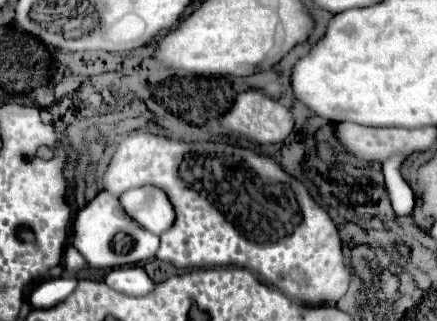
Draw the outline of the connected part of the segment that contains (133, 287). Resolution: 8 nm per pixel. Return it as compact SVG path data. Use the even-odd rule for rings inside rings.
M135 266L113 268L105 276L105 284L117 292L123 292L129 296L145 296L155 288L155 282L145 274L145 270L135 268Z

